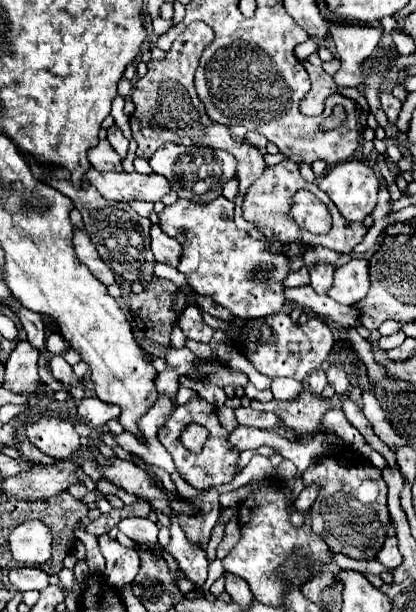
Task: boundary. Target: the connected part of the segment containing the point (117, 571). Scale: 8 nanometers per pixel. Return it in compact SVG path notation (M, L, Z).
M107 534L98 537L100 551L106 557L104 577L110 581L110 585L114 585L116 589L122 589L136 577L140 569L140 561L138 561L136 549L114 542L117 541L111 539Z

